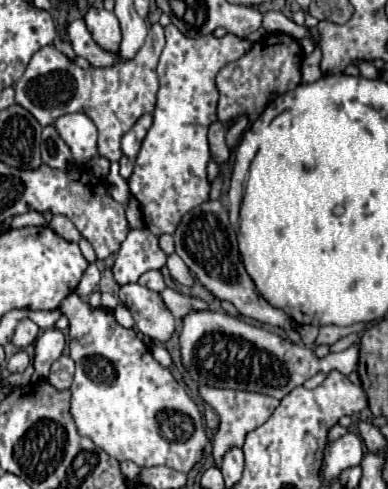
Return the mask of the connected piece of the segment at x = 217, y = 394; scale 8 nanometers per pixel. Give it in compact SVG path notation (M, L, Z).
M199 386L199 394L221 418L219 430L213 438L213 450L211 450L217 468L221 468L221 456L215 456L215 448L217 448L219 454L225 454L225 448L233 448L233 444L237 444L237 448L243 448L245 436L249 432L253 432L255 428L259 428L261 424L265 424L269 420L269 416L273 414L273 410L277 408L277 404L279 404L279 400L275 400L271 396L257 394L257 392L247 392L247 390L225 390L225 388Z

